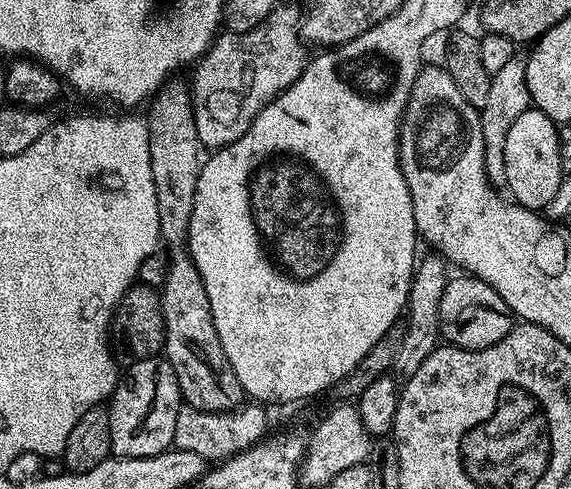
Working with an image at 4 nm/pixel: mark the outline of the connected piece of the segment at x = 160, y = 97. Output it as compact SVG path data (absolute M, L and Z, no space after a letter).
M166 80L147 105L151 175L155 179L161 240L166 246L181 245L181 249L167 253L167 268L159 286L165 324L163 356L171 363L175 379L179 379L184 404L212 413L226 413L228 409L238 408L247 394L223 351L223 343L219 343L219 331L215 331L215 319L211 319L207 287L203 287L203 279L185 248L189 244L191 211L195 211L195 187L203 164L203 146L195 129L190 86L177 80Z

